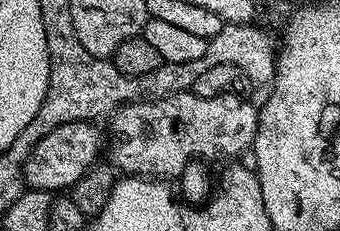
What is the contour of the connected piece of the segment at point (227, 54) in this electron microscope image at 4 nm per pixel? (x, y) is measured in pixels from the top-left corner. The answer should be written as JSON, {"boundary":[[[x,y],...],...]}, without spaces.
{"boundary":[[[224,23],[223,29],[213,39],[208,40],[205,55],[197,58],[197,62],[163,64],[157,76],[158,79],[163,79],[164,93],[174,94],[194,89],[197,78],[201,78],[201,74],[205,74],[205,70],[209,70],[213,66],[221,66],[222,64],[237,66],[237,70],[244,72],[256,85],[270,85],[275,79],[277,44],[276,41],[271,41],[261,29],[255,27],[252,23]]]}

